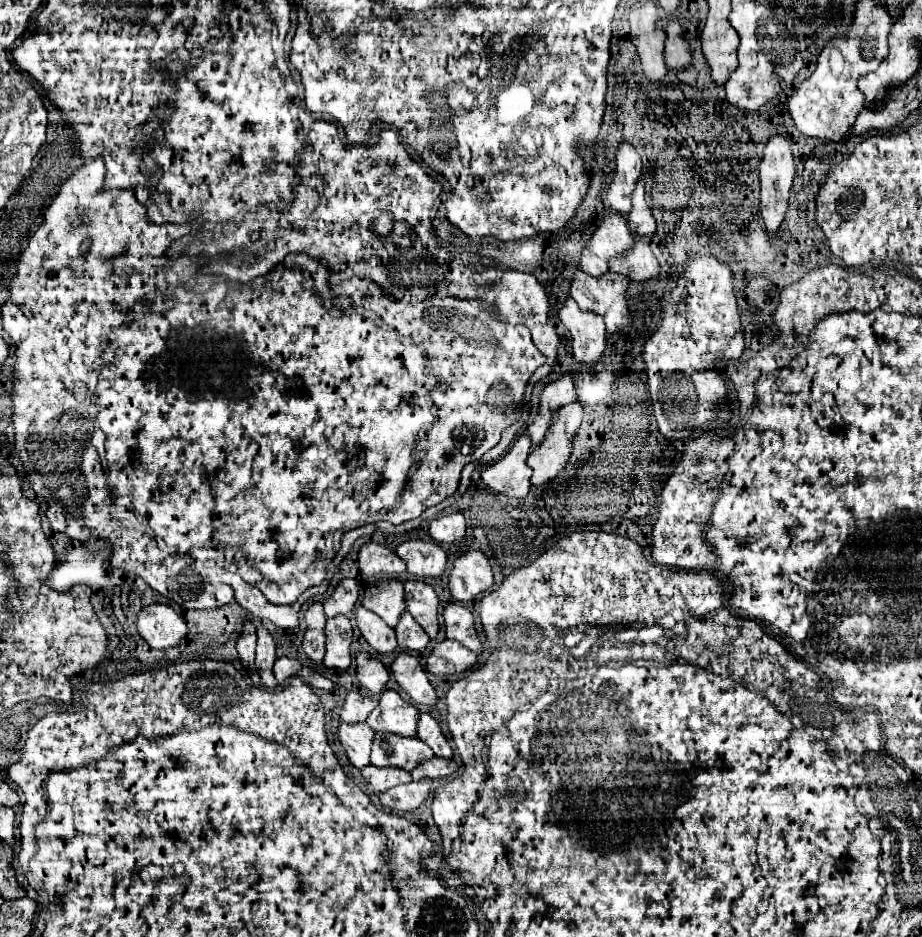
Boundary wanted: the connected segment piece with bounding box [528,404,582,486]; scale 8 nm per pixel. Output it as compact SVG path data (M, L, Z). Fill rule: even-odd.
M568 404L558 414L552 414L554 424L544 442L528 456L528 466L534 470L532 486L550 484L566 468L572 456L572 440L582 422L580 404Z

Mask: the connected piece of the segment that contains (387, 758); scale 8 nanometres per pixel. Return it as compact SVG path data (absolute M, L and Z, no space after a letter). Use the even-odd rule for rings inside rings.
M376 734L372 744L372 764L386 768L402 768L412 772L420 762L434 758L432 748L428 748L418 738L402 738L396 734Z

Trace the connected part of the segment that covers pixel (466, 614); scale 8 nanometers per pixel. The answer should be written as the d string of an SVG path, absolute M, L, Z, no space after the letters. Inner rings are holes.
M446 604L446 608L444 608L444 630L446 630L448 640L456 640L456 642L468 646L470 650L474 650L476 654L484 652L484 646L476 634L474 616L466 606Z

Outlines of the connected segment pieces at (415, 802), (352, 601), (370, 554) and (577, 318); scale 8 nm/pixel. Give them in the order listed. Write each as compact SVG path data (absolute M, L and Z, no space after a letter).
M430 780L400 784L396 788L390 788L388 792L378 794L378 798L382 806L392 812L412 812L430 796L430 788L432 788Z
M342 580L338 588L332 592L332 596L326 596L322 600L324 612L328 618L334 618L336 614L350 614L358 604L360 592L356 580Z
M366 542L360 548L358 564L360 564L360 570L366 576L372 576L372 578L378 578L378 580L398 578L400 574L406 572L404 560L398 558L396 552L392 552L386 546L374 544L374 542Z
M572 298L560 310L560 322L572 334L572 354L578 364L594 368L606 350L606 326L598 314L582 312Z

